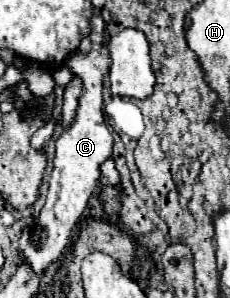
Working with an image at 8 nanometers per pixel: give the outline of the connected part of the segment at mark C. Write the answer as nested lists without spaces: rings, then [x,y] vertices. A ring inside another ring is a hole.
[[[105,46],[101,48],[101,52],[91,50],[87,56],[77,50],[67,60],[67,66],[83,80],[83,94],[79,98],[75,122],[55,142],[55,158],[49,174],[45,206],[41,214],[35,218],[35,222],[23,228],[17,250],[19,252],[17,266],[27,264],[35,274],[43,274],[53,262],[61,258],[63,250],[69,246],[71,230],[81,218],[83,210],[87,208],[87,202],[97,186],[99,166],[111,156],[113,138],[103,118],[103,94],[101,94],[101,78],[103,72],[109,70],[109,64],[111,64],[109,50]]]

